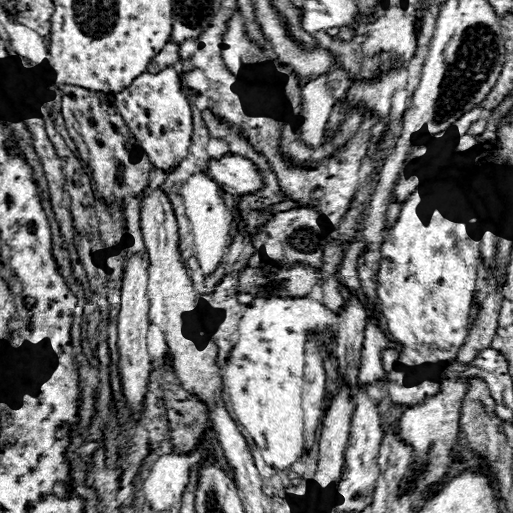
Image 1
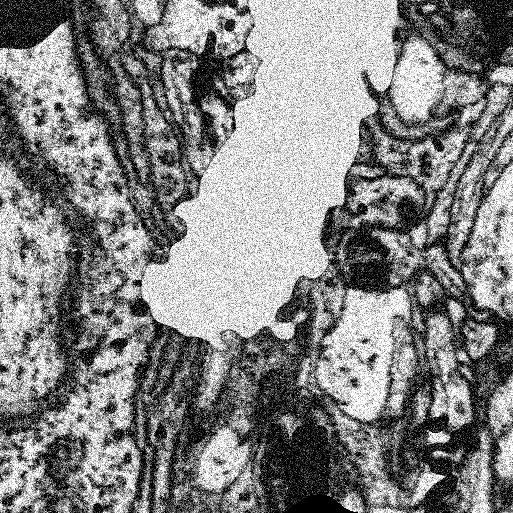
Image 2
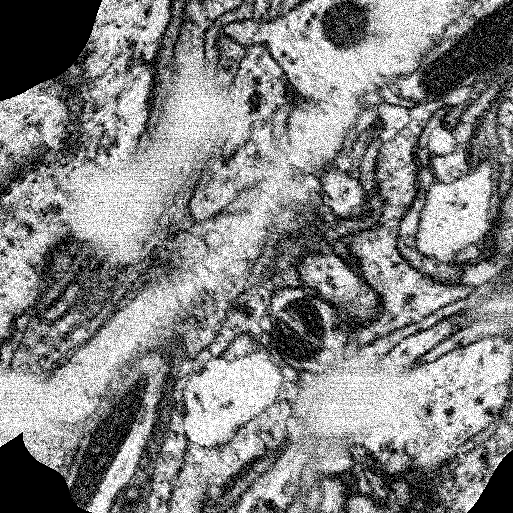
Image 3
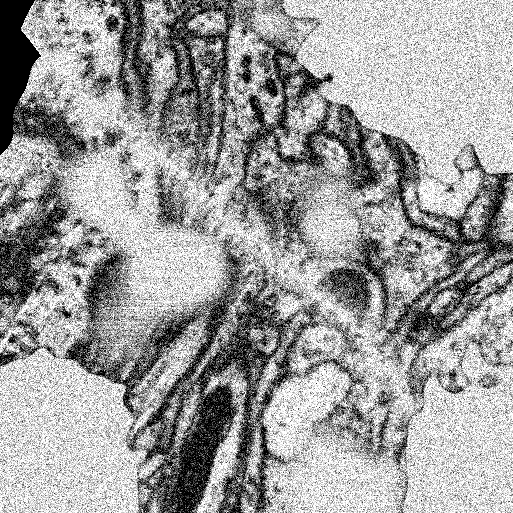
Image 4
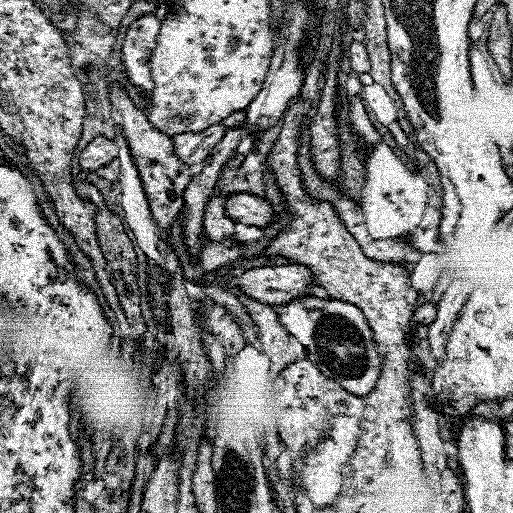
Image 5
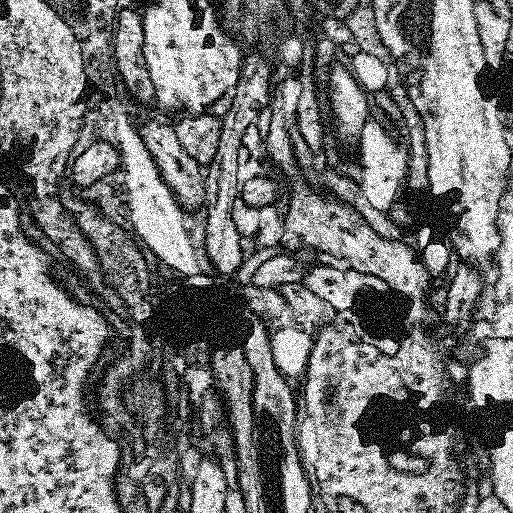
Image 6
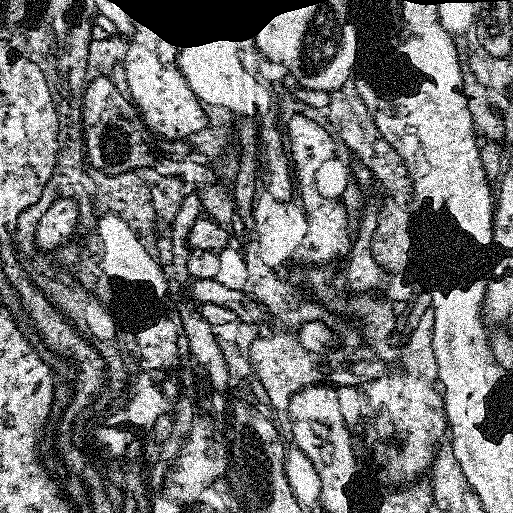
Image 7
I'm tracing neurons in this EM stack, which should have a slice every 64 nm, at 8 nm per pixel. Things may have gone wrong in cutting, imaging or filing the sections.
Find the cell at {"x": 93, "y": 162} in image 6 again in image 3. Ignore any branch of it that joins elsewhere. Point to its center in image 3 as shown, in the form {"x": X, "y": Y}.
{"x": 360, "y": 41}

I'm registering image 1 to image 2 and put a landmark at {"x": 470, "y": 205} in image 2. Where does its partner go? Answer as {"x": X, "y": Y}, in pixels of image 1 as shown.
{"x": 376, "y": 232}

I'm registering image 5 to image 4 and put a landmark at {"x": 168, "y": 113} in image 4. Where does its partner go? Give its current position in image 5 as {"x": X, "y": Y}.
{"x": 110, "y": 239}

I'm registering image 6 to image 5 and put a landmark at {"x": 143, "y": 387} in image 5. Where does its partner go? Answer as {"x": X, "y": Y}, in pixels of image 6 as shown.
{"x": 178, "y": 377}

